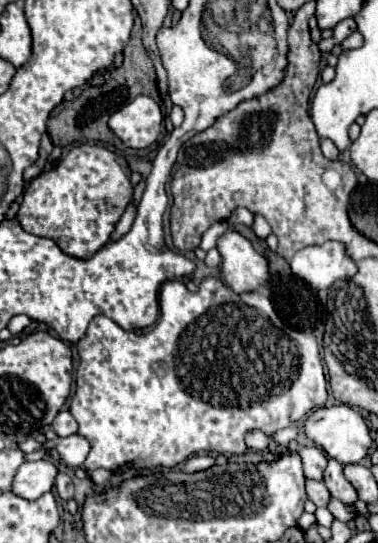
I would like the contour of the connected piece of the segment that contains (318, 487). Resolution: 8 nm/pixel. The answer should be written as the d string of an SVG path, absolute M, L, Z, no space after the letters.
M305 479L305 491L307 491L307 499L311 499L317 507L325 507L327 505L329 491L327 491L327 487L325 487L323 481Z

